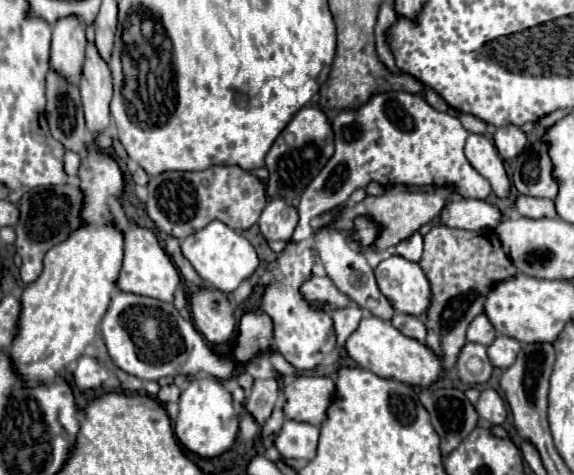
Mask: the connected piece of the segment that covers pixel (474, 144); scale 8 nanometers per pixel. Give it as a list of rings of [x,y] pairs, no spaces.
[[[471,133],[467,137],[465,157],[491,183],[491,189],[499,199],[507,199],[511,195],[511,179],[491,139],[487,139],[485,135]]]

